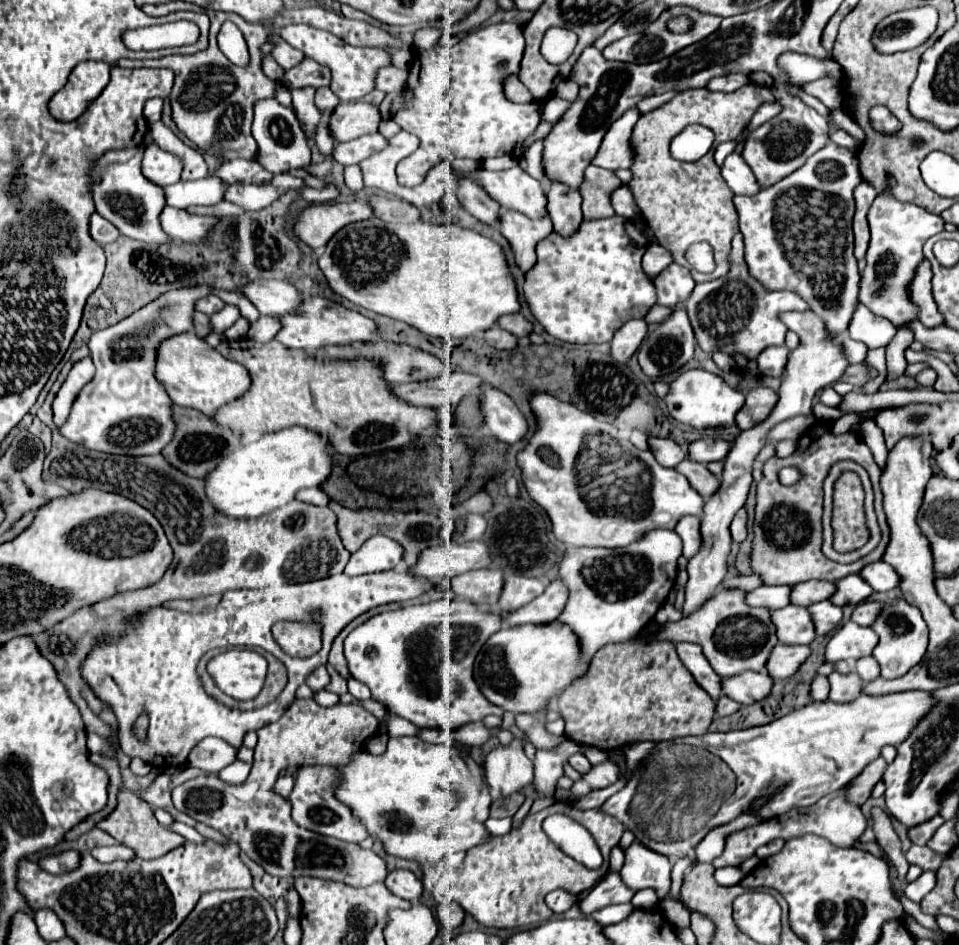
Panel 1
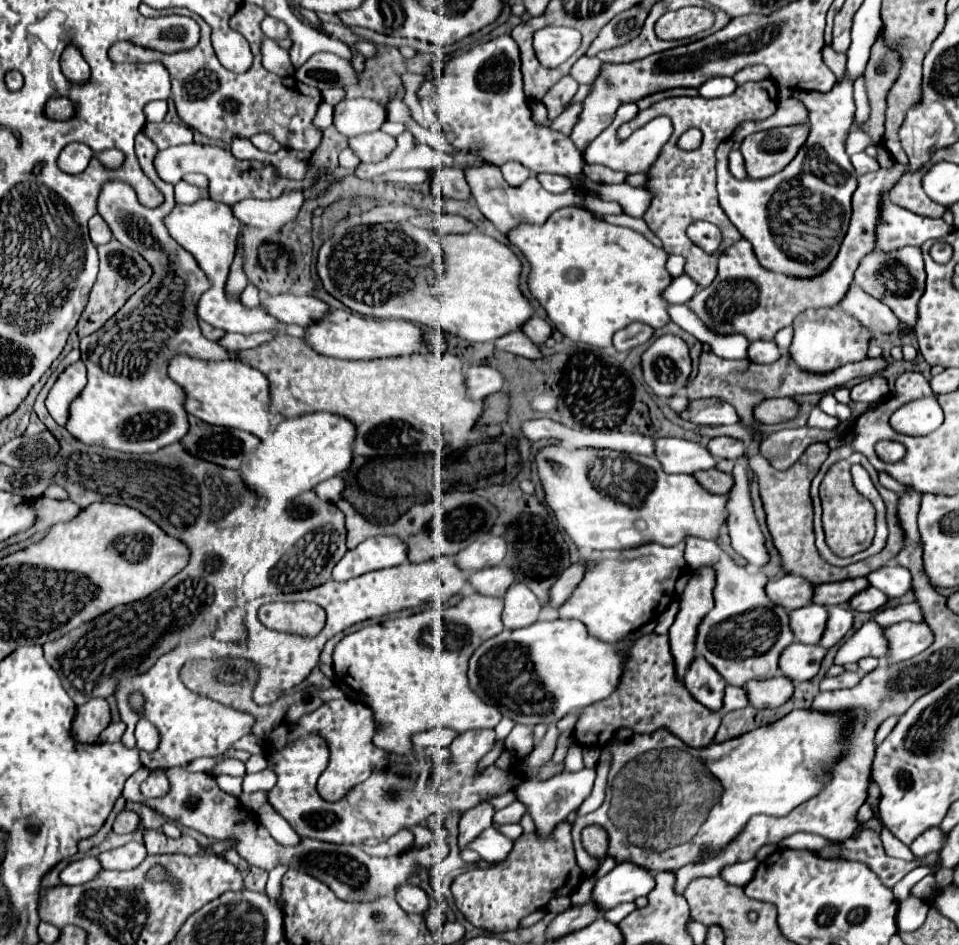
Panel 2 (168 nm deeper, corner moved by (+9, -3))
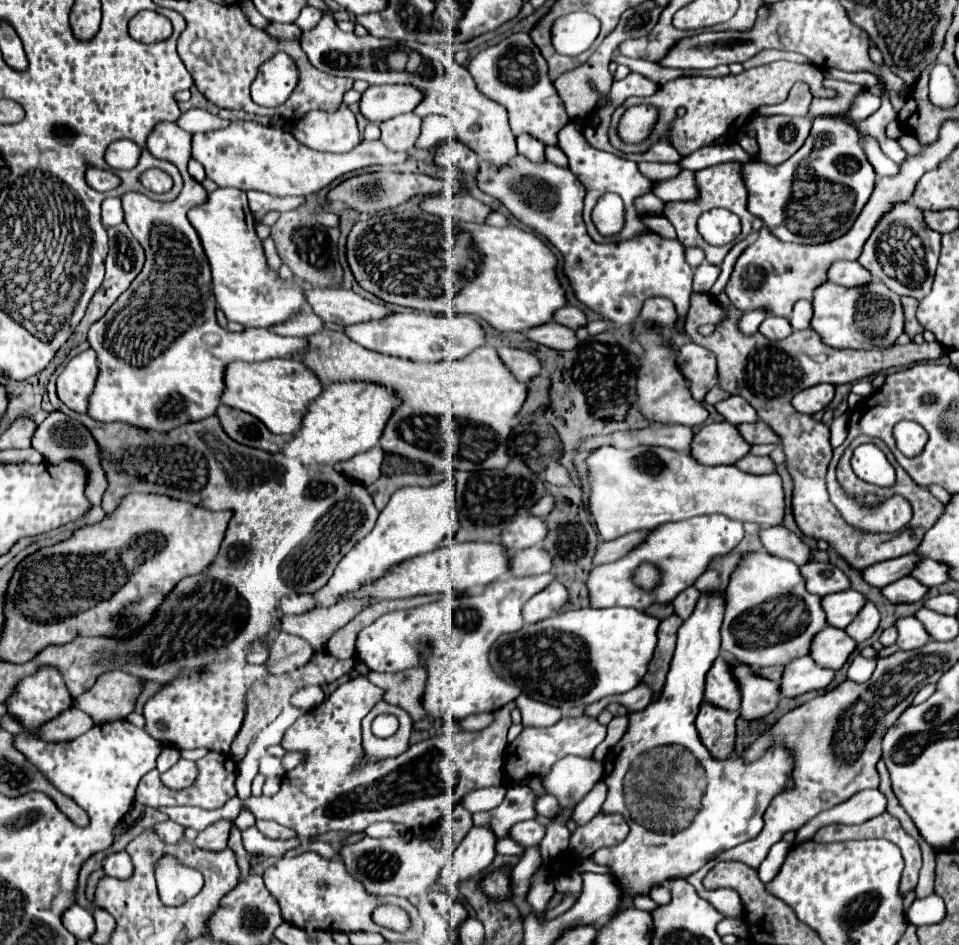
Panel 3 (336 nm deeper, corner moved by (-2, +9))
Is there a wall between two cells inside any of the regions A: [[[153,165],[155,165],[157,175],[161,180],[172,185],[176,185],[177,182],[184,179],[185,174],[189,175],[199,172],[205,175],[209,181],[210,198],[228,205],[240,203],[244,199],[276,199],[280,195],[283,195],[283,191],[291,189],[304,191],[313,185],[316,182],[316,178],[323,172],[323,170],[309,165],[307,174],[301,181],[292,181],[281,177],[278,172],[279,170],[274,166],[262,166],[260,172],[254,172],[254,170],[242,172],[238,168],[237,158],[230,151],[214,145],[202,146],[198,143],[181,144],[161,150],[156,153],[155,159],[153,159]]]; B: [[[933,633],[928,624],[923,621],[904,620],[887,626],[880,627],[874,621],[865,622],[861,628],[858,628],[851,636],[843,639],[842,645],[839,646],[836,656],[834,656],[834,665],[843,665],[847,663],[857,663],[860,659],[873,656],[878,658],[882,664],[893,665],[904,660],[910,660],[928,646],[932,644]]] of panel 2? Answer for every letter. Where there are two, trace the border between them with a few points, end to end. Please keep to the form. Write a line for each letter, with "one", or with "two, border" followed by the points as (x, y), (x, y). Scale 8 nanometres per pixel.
A: one
B: two, border (883, 628), (882, 632), (886, 640), (886, 651), (881, 661)

